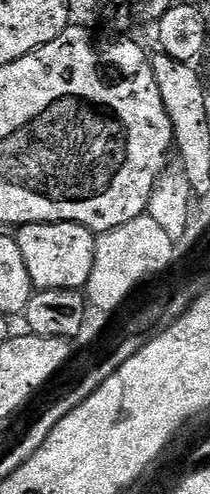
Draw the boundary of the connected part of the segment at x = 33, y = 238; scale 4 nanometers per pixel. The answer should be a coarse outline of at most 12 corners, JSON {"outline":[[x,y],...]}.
{"outline":[[71,221],[16,236],[35,290],[85,290],[96,237]]}

